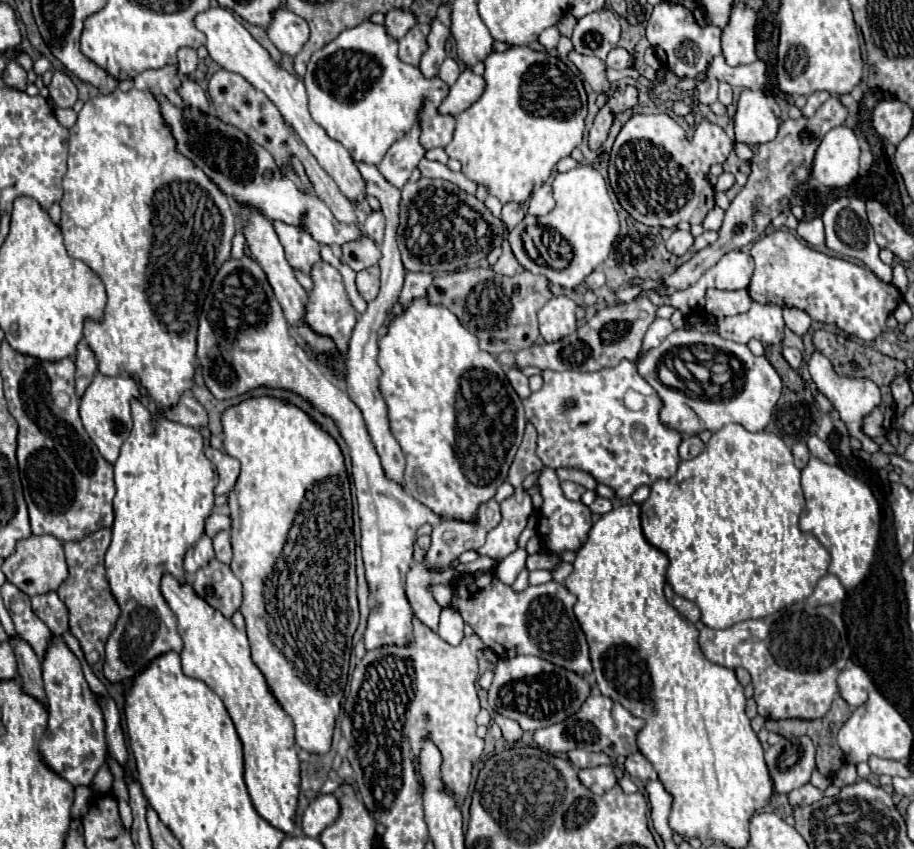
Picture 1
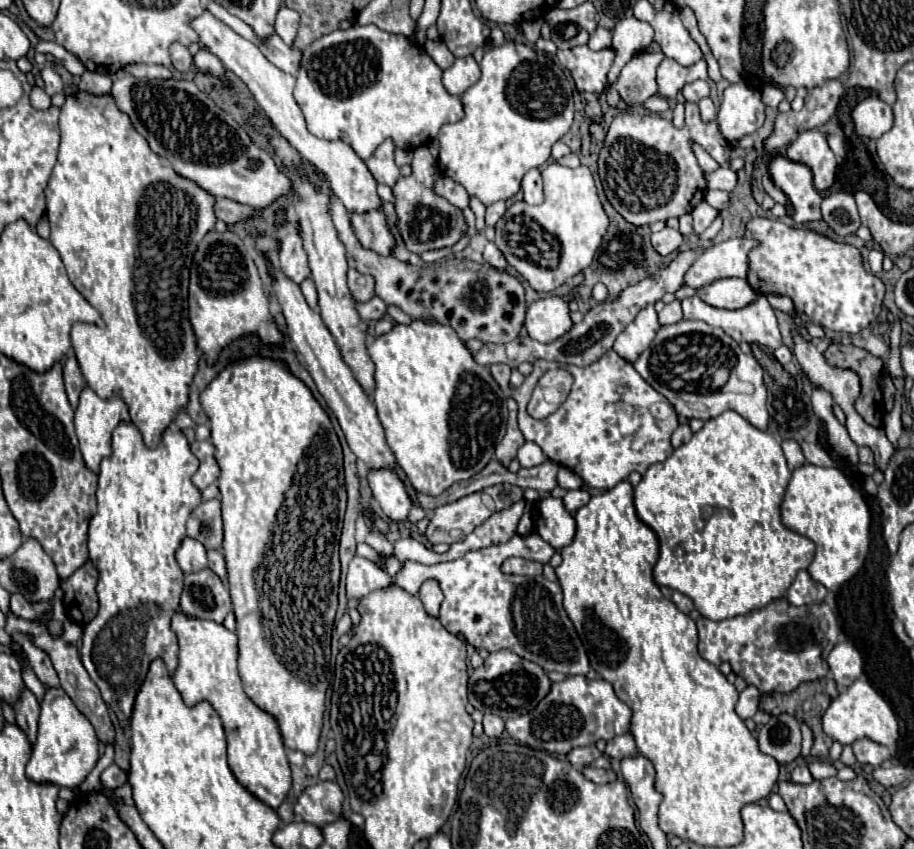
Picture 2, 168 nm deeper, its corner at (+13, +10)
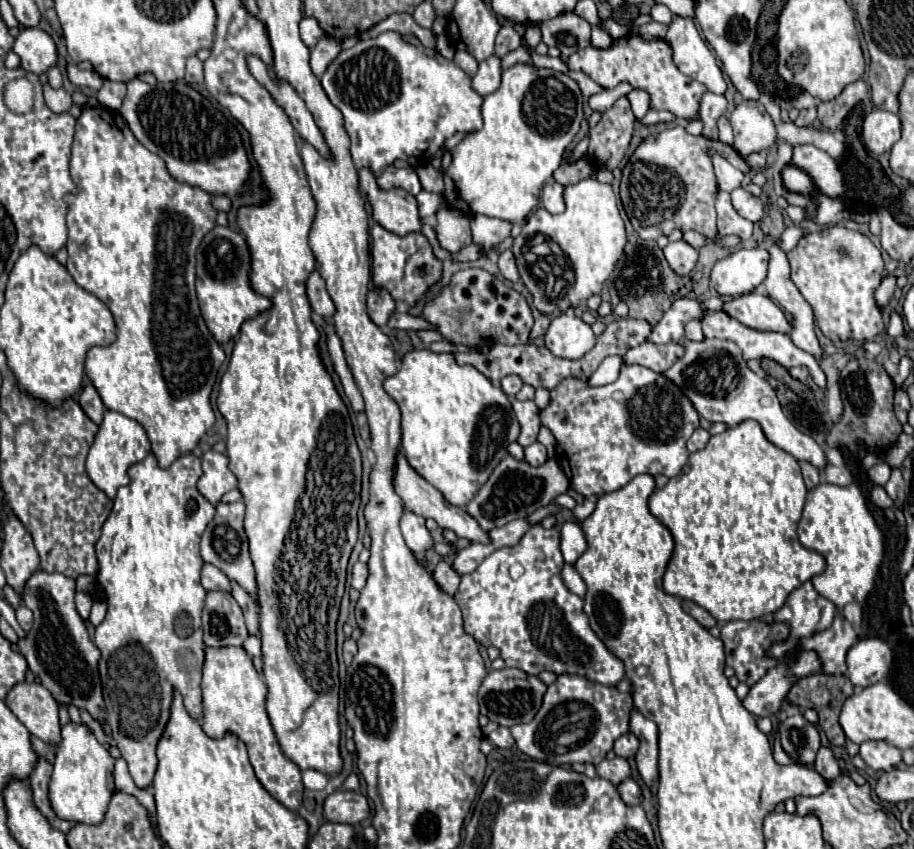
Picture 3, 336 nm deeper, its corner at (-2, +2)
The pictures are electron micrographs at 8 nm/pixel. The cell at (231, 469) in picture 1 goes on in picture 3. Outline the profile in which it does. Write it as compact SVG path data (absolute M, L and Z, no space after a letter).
M208 450L202 456L202 478L198 480L200 494L210 502L218 504L220 498L236 488L236 476L228 468L226 454L218 454L214 450Z

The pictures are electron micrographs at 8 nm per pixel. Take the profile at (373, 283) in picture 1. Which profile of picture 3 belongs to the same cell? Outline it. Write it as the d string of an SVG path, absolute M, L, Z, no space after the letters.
M372 290L368 294L368 316L376 326L386 326L394 312L394 300L386 290Z

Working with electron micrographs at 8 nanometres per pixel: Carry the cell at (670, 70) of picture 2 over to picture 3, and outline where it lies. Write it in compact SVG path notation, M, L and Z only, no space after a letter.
M626 34L620 40L616 40L610 48L594 48L588 46L576 54L570 56L568 66L572 70L582 70L588 74L596 84L602 88L614 88L620 82L628 82L632 88L646 90L650 94L652 110L670 110L678 118L694 120L700 108L700 98L706 92L706 86L684 76L674 60L672 60L672 48L666 40L644 40L638 34Z

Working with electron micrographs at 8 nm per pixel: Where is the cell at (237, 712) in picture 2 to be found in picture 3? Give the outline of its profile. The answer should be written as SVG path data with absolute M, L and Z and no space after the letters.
M228 646L224 650L206 648L206 660L202 670L202 698L204 698L204 718L200 720L202 730L210 738L222 738L226 732L234 732L248 748L250 762L256 770L260 784L286 808L296 810L302 804L302 774L300 768L288 760L274 736L270 718L266 714L266 694L262 676L252 664L252 656L244 648Z

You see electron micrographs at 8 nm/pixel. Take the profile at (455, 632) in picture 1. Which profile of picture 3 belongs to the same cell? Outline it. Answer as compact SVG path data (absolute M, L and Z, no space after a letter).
M440 560L432 576L434 576L434 580L440 584L440 588L442 588L444 592L448 592L450 596L454 596L456 586L458 586L458 582L460 582L460 576L456 574L456 570L452 570L450 564L446 564L444 560Z

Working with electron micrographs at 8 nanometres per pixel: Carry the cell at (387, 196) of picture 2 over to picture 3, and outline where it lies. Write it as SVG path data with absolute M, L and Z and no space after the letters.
M422 190L418 196L418 210L420 210L420 218L422 225L428 225L434 229L434 222L436 221L436 212L440 208L444 208L446 204L442 204L442 198L438 194L432 194L432 192L426 192Z

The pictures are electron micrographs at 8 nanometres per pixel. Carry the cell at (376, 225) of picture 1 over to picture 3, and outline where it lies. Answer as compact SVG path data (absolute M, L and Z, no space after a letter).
M380 224L370 230L372 236L372 282L376 288L390 292L394 300L416 306L424 298L426 290L442 278L442 262L434 256L428 238L422 232L408 234L404 238L388 232Z

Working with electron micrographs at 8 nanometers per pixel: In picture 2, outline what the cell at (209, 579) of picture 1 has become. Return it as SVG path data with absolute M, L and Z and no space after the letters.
M209 566L199 572L185 574L181 610L185 614L193 614L195 618L223 622L231 610L231 598L225 582Z

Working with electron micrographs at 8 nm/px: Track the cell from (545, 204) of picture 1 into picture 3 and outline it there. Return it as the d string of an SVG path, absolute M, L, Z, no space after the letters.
M550 180L546 182L544 190L542 190L542 206L550 212L550 214L560 214L566 210L564 204L564 186Z

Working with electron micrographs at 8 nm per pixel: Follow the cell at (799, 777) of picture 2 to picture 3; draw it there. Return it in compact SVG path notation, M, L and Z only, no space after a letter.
M822 746L822 748L818 750L814 768L816 768L820 774L824 774L824 778L836 778L836 776L840 776L840 768L838 768L834 750L832 750L830 746Z

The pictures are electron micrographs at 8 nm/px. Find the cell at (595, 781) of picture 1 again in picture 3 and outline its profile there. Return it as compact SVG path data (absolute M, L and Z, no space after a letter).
M624 780L620 786L618 786L618 792L622 796L622 800L628 804L628 806L636 806L636 804L642 804L642 790L640 786L634 782L634 780Z

